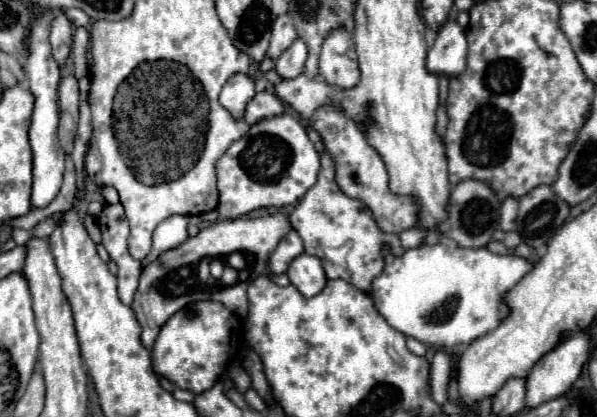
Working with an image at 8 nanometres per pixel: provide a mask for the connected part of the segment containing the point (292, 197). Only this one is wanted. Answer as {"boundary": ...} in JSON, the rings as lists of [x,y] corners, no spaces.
{"boundary":[[[277,114],[255,122],[249,132],[235,140],[215,162],[219,206],[225,220],[241,218],[257,208],[283,208],[299,202],[317,182],[319,154],[307,136],[307,128],[291,114]]]}

